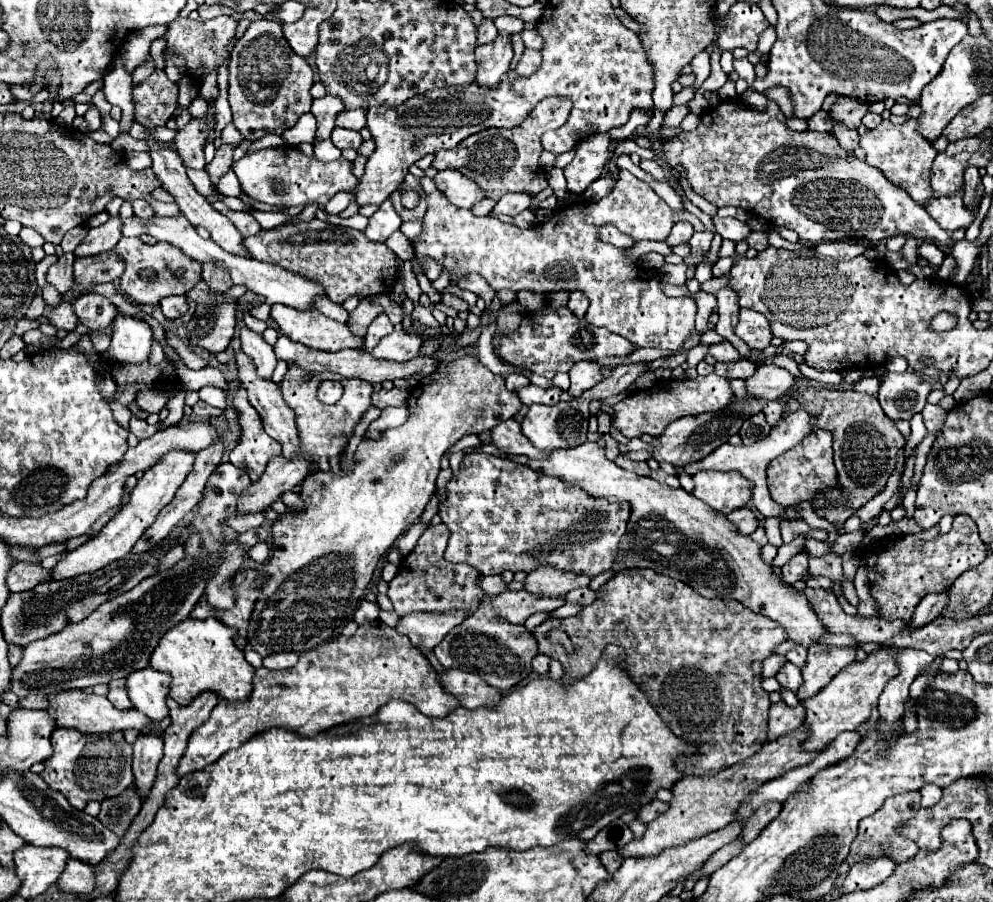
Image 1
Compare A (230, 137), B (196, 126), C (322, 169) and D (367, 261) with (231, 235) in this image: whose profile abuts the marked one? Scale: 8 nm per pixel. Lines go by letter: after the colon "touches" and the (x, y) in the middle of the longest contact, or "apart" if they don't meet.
A: apart
B: touches (180, 158)
C: apart
D: touches (246, 248)

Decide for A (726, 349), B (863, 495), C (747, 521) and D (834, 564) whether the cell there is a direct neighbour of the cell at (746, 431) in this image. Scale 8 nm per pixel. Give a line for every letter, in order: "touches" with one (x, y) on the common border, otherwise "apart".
A: apart
B: apart
C: apart
D: apart

